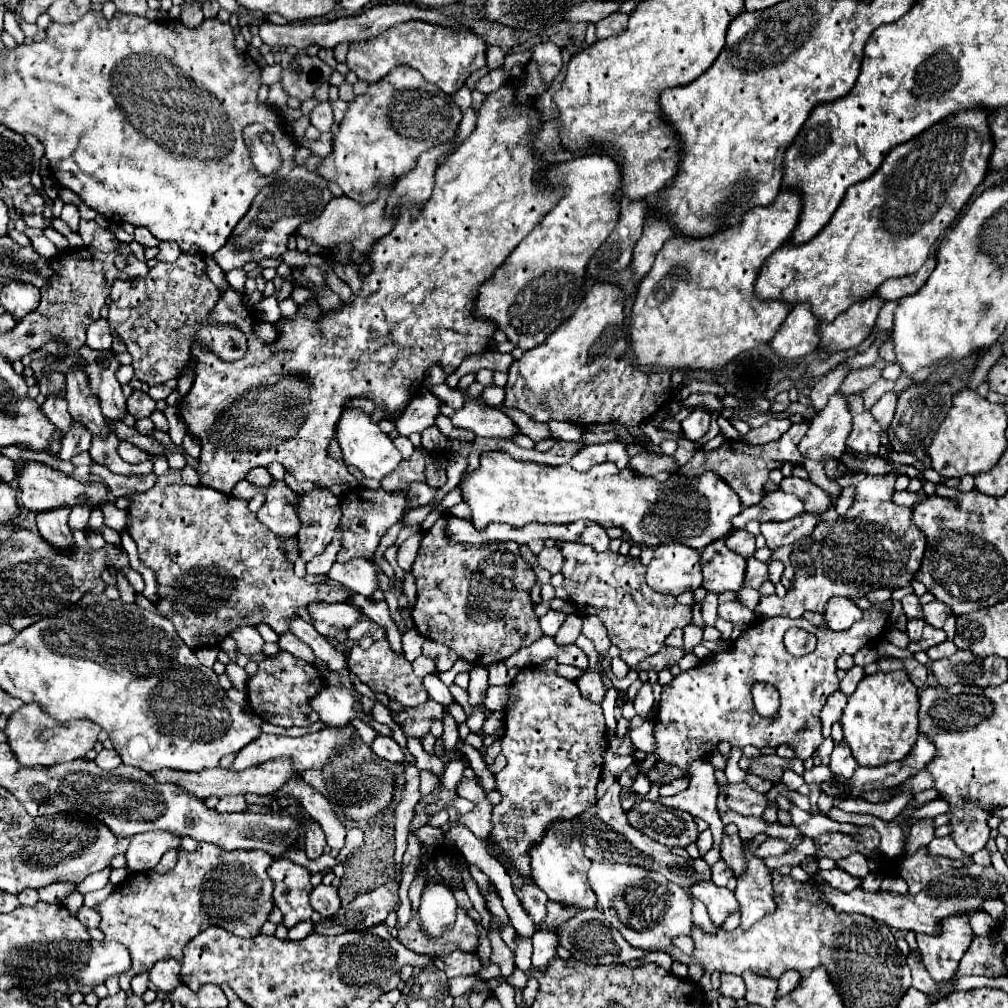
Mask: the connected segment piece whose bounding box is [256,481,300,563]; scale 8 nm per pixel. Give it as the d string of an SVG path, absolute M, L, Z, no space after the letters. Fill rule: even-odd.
M272 481L272 485L266 489L266 503L256 513L258 521L264 523L270 531L274 531L282 539L290 563L294 563L298 555L294 547L294 537L300 529L294 503L296 493L290 487L286 487L284 481Z

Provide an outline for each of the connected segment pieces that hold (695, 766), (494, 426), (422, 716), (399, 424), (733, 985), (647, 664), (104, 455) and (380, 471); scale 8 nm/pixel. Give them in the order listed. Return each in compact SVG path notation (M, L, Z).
M708 759L690 763L690 785L686 791L676 793L672 797L660 797L660 803L672 809L688 811L694 817L700 817L708 823L708 829L714 835L714 847L704 855L704 859L710 863L710 867L721 859L718 845L724 835L724 825L716 811L716 799L718 799L718 787L714 777L714 767Z
M466 401L464 407L454 413L452 423L456 427L474 431L478 437L488 437L488 439L500 439L500 437L512 439L518 433L518 425L510 417L478 401Z
M428 699L424 705L396 713L396 721L402 725L406 735L420 739L424 733L430 731L430 723L434 719L442 719L442 711L444 711L444 705L436 703L434 699Z
M420 391L416 397L412 397L410 405L402 413L402 417L396 419L396 429L400 435L410 435L414 431L424 431L436 423L436 417L440 415L440 405L442 401L430 393L430 391Z
M722 975L722 987L720 993L724 997L732 997L732 999L742 999L744 997L744 981L742 977L736 975Z
M662 647L656 655L652 657L646 657L644 661L640 661L638 665L634 666L634 670L640 673L640 671L656 671L660 673L662 669L670 669L674 665L678 665L678 661L684 657L684 649L678 649L678 647Z
M108 433L108 437L94 437L92 439L92 447L90 447L90 457L94 463L108 467L112 473L120 473L120 475L146 475L152 473L152 463L142 463L142 465L128 465L120 459L118 451L116 451L116 435Z
M348 405L342 409L342 415L336 423L336 441L342 449L342 457L348 465L358 467L366 477L372 477L378 481L384 475L388 475L390 471L394 471L398 467L398 463L402 461L402 455L394 447L392 439L376 423L372 423L370 415L360 409L352 409Z

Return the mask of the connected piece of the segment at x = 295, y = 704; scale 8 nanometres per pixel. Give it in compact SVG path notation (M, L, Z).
M280 651L258 663L258 673L246 681L246 695L252 711L278 727L308 727L318 721L318 715L310 709L310 697L318 695L328 683L324 683L316 665L296 659L294 655Z

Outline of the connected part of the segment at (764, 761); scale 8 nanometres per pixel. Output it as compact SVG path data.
M760 755L760 757L742 757L740 759L740 767L746 773L752 775L760 775L772 783L782 783L782 771L784 769L794 769L798 775L804 771L804 765L800 759L794 761L786 761L780 759L778 755Z

